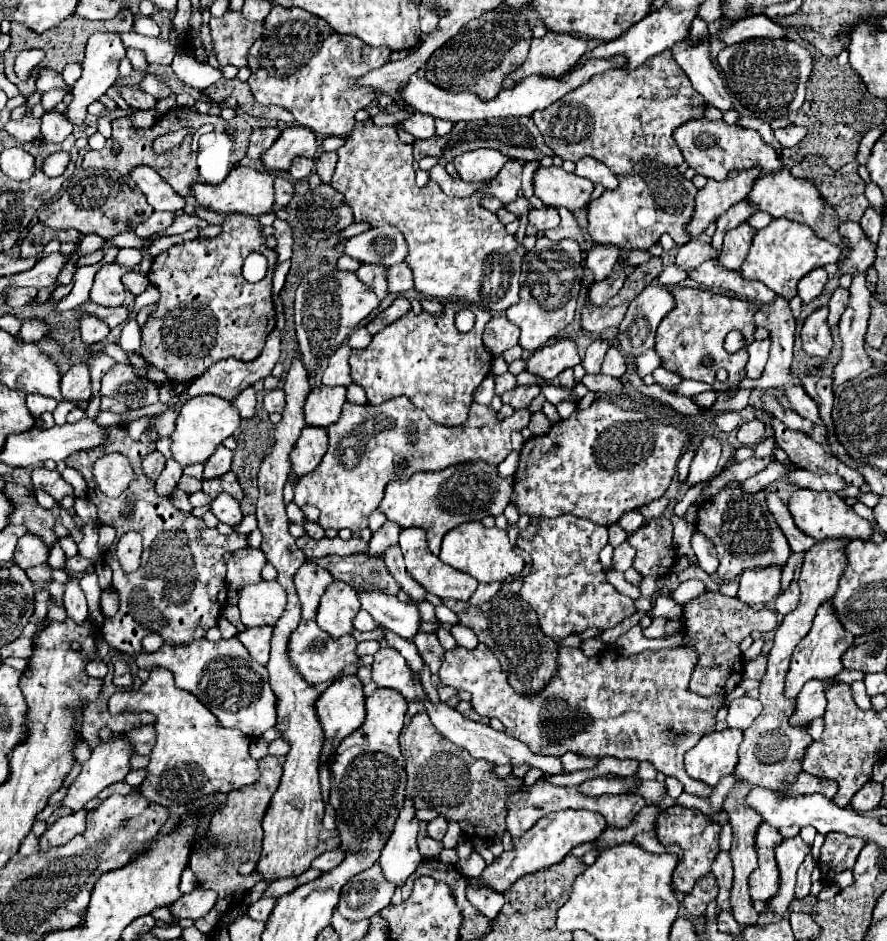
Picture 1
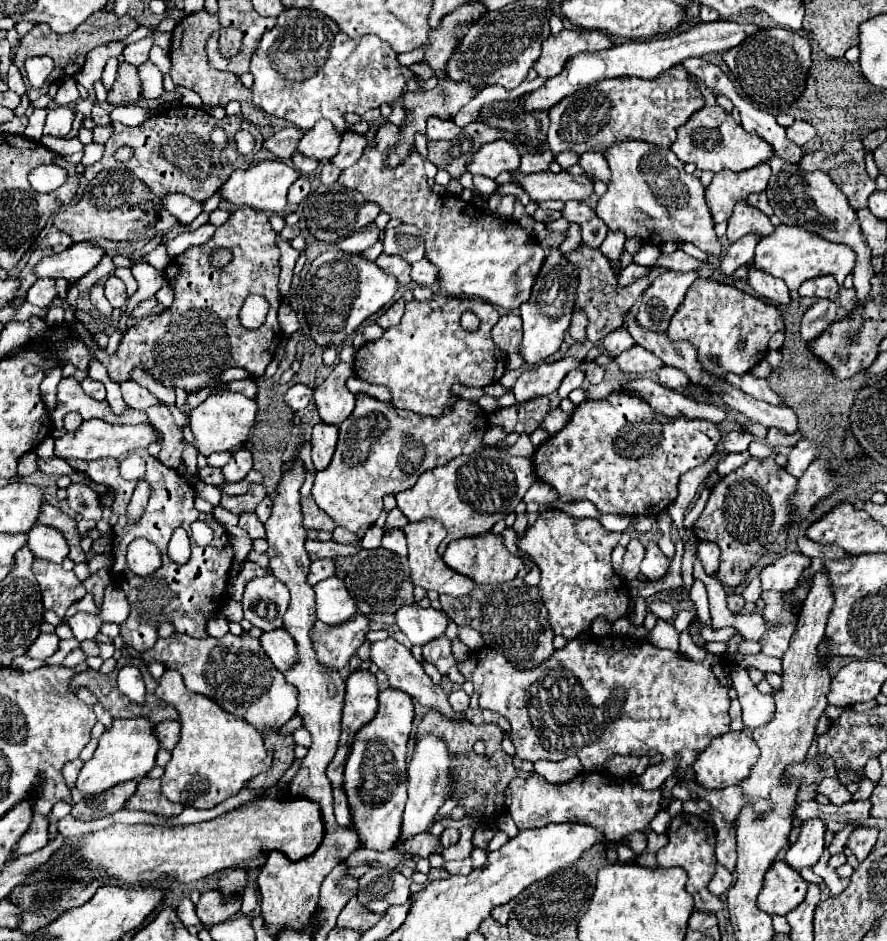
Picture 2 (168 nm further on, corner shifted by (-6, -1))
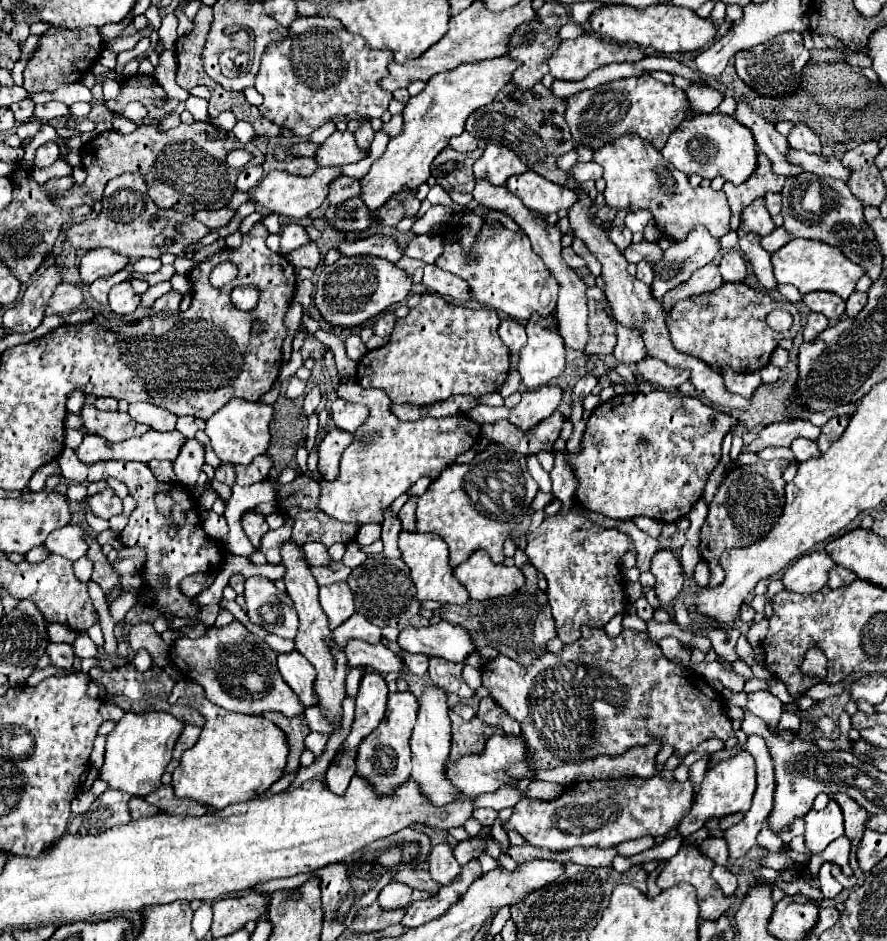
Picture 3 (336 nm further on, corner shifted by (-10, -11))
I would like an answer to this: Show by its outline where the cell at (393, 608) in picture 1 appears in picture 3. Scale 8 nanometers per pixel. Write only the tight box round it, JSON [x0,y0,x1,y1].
[397,622,475,662]

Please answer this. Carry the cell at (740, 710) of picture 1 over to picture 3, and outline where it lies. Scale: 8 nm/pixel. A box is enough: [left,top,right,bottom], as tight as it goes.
[746,690,783,732]

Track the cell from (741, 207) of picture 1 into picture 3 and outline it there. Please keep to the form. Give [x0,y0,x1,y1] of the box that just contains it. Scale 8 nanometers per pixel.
[765,194,781,218]

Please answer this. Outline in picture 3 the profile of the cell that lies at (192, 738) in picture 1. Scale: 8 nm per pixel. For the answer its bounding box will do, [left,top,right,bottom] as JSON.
[169,678,289,810]

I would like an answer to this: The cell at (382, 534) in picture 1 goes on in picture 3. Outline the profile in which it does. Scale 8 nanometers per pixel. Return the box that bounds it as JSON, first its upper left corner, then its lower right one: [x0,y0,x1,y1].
[397,498,417,532]

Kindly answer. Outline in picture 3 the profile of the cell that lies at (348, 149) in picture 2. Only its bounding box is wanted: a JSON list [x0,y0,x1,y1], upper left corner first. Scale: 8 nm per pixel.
[355,122,373,152]

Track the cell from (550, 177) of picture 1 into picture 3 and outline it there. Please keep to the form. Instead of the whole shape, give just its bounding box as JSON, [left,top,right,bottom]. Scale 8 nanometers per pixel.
[507,170,579,214]

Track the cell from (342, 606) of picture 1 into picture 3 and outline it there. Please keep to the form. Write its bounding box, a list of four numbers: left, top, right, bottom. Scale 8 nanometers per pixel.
[319,582,355,630]

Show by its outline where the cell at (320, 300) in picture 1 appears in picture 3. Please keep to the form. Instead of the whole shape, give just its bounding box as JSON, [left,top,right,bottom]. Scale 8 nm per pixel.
[315,256,411,328]

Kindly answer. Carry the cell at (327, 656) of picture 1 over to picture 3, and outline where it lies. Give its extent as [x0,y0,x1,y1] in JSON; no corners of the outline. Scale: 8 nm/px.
[331,614,381,650]

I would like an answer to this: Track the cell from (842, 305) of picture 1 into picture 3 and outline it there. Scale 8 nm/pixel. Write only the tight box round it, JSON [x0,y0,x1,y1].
[847,292,867,316]

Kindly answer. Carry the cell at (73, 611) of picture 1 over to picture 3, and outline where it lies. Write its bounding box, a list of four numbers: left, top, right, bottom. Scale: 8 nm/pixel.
[73,632,99,658]

